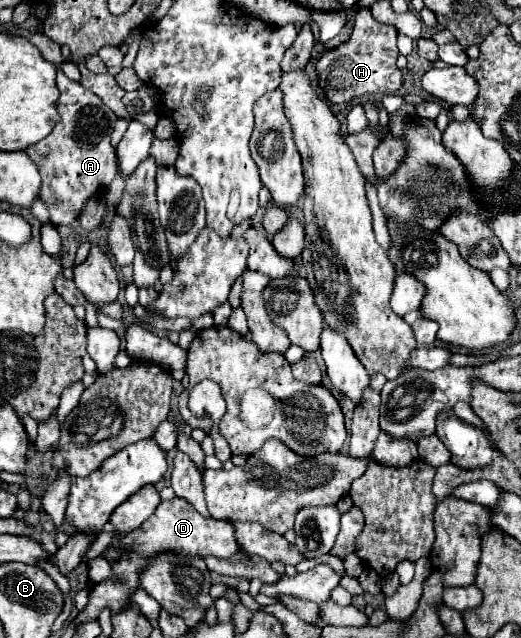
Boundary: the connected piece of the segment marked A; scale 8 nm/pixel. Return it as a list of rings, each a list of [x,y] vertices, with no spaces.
[[[58,69],[58,91],[60,97],[56,107],[60,121],[46,139],[26,149],[42,175],[42,201],[56,227],[76,221],[86,199],[102,187],[108,187],[116,177],[116,155],[110,145],[110,133],[116,123],[114,111],[110,111],[98,95],[84,89],[80,83],[70,81],[62,69]]]

